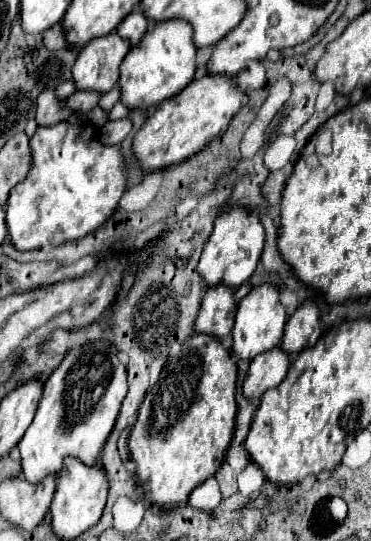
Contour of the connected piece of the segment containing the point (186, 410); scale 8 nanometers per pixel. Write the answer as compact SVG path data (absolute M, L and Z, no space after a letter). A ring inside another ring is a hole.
M193 334L185 342L181 358L167 360L159 380L145 394L145 400L139 408L139 416L131 428L127 444L131 460L135 462L137 482L143 488L143 492L147 492L151 504L177 506L187 502L189 494L221 468L235 426L235 412L237 412L235 386L237 386L237 368L231 360L231 354L213 336Z

